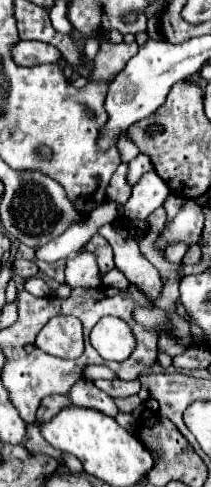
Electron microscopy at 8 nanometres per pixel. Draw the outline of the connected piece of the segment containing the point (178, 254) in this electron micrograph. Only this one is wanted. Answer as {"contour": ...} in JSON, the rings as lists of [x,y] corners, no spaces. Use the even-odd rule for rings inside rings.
{"contour":[[[176,243],[170,245],[165,251],[165,257],[170,262],[175,262],[176,264],[181,263],[183,256],[186,254],[188,247],[183,243]]]}

